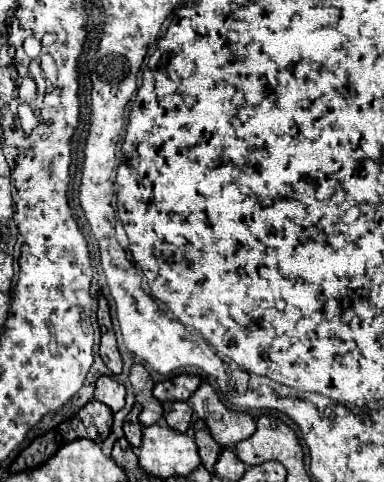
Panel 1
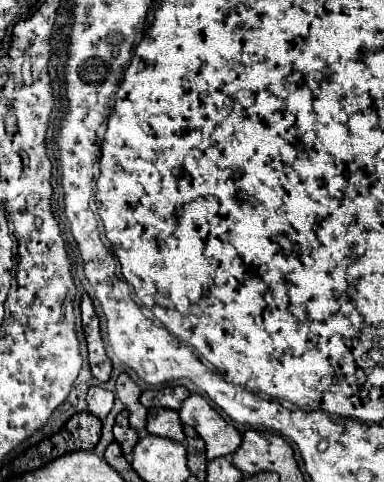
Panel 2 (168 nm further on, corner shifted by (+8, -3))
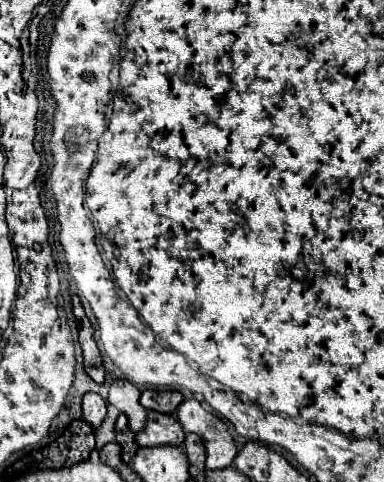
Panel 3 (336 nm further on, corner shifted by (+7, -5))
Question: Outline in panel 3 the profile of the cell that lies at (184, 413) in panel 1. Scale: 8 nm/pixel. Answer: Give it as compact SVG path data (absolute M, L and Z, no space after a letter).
M149 411L147 425L141 433L137 433L137 443L141 447L157 447L157 445L181 445L185 441L185 433L181 423L167 413Z

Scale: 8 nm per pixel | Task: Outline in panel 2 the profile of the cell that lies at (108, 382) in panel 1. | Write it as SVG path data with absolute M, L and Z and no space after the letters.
M90 387L88 395L86 395L86 403L88 403L88 411L92 415L96 415L100 421L104 421L114 405L114 393L110 393L102 387Z

